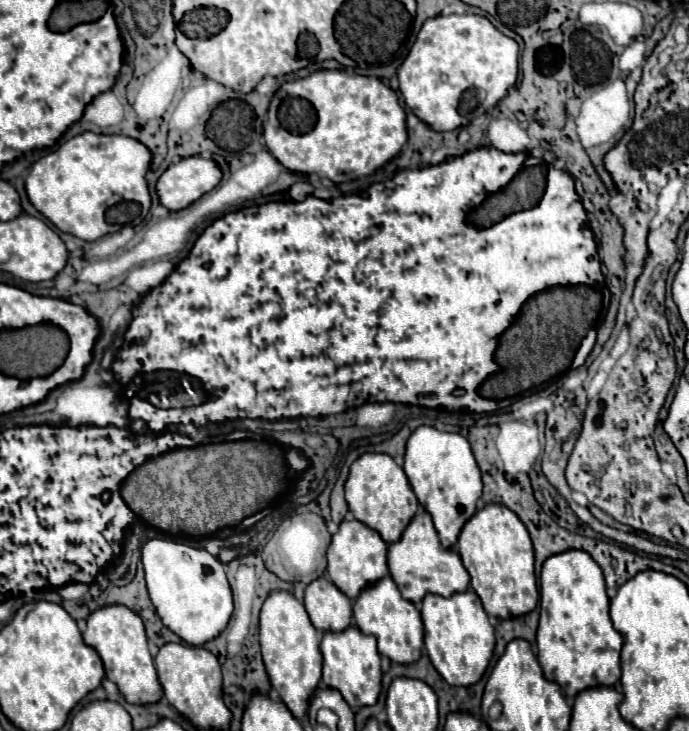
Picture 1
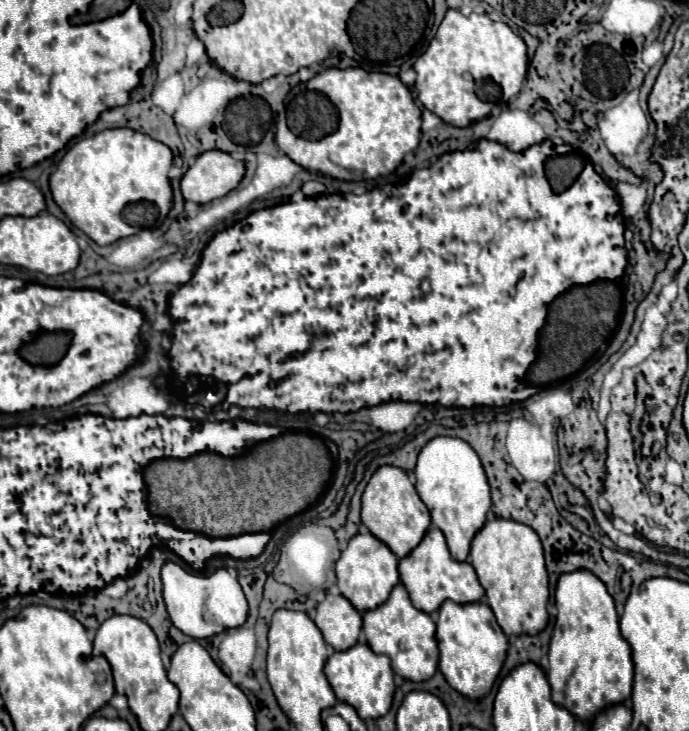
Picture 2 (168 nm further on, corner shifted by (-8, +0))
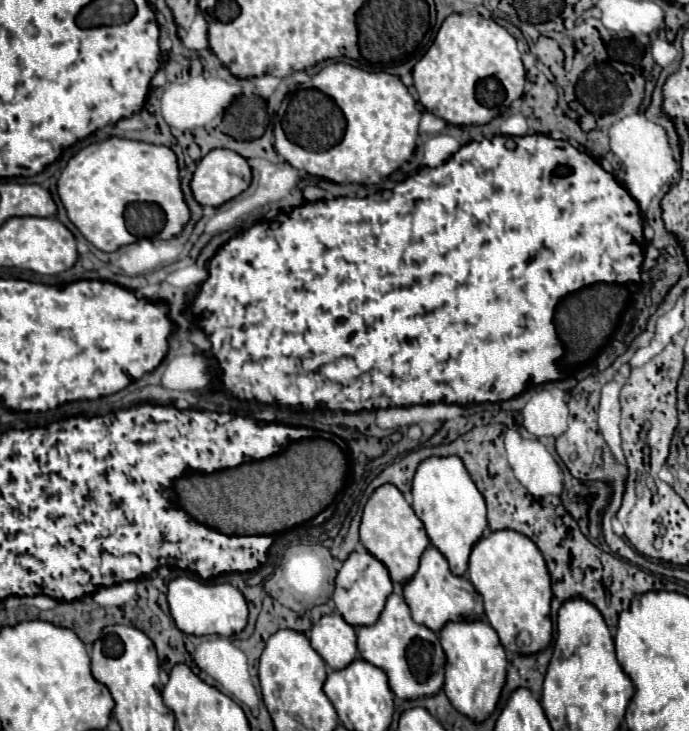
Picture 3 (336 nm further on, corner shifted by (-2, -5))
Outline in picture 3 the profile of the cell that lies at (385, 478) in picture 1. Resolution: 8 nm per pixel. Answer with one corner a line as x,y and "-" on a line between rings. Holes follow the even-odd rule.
392,484
380,486
366,502
360,524
360,542
374,558
378,558
386,566
390,578
400,586
412,580
414,572
418,570
420,556
430,546
424,524
414,514
412,506
404,500
402,492

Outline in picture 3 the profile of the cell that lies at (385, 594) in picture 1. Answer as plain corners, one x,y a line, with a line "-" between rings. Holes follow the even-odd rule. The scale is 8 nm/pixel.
392,592
378,622
372,626
356,628
356,634
362,660
386,672
394,696
402,700
418,700
424,696
436,696
442,690
446,654
440,646
438,634
412,620
410,608
402,594

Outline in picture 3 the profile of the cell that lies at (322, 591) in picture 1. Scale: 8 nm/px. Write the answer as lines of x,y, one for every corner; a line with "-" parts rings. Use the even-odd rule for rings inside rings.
340,614
322,616
308,632
312,648
332,670
342,670
356,658
356,634

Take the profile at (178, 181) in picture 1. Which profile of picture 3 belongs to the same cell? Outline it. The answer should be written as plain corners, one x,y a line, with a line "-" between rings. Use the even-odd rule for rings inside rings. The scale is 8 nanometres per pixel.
210,150
192,178
194,198
202,206
222,206
242,194
252,182
252,170
244,156
232,150

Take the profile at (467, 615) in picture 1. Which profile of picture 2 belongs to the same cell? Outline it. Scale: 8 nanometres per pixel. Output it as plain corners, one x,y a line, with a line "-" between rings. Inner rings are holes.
444,601
438,609
436,641
440,649
440,671
446,681
470,699
486,697
506,659
506,635
500,629
492,609
484,601
458,605

